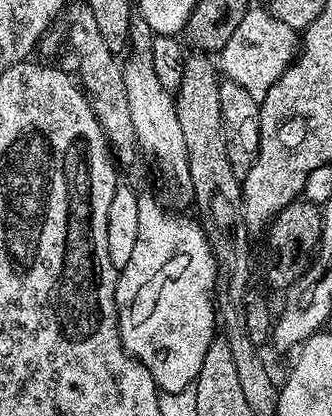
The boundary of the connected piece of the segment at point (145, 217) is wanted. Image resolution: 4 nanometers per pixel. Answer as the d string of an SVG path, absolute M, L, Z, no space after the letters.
M139 197L138 242L132 249L131 260L119 271L115 288L118 326L125 351L142 362L157 382L158 391L178 393L190 389L196 383L203 368L203 356L211 348L219 330L214 307L216 288L216 258L202 223L196 217L180 218L177 214L165 214L165 210L153 198Z

